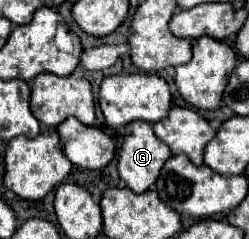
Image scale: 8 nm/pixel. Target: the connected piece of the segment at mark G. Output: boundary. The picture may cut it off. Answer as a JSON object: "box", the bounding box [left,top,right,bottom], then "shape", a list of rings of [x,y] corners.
{"box":[119,121,171,193],"shape":[[[133,121],[125,127],[119,155],[119,175],[135,193],[147,191],[159,177],[171,151],[153,133],[151,123]]]}

